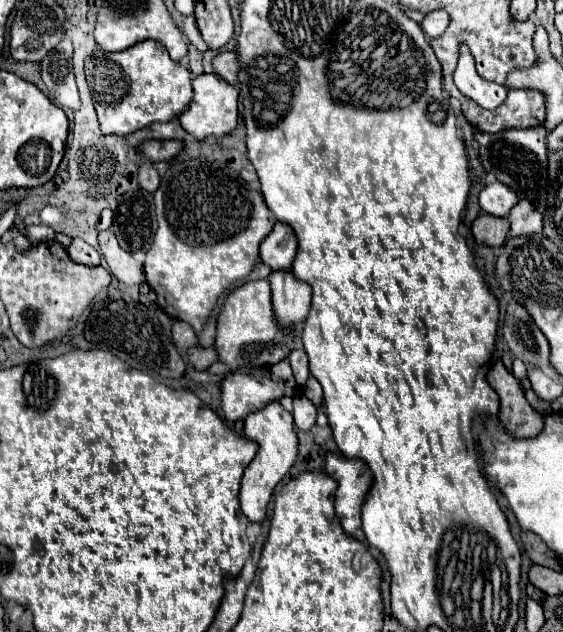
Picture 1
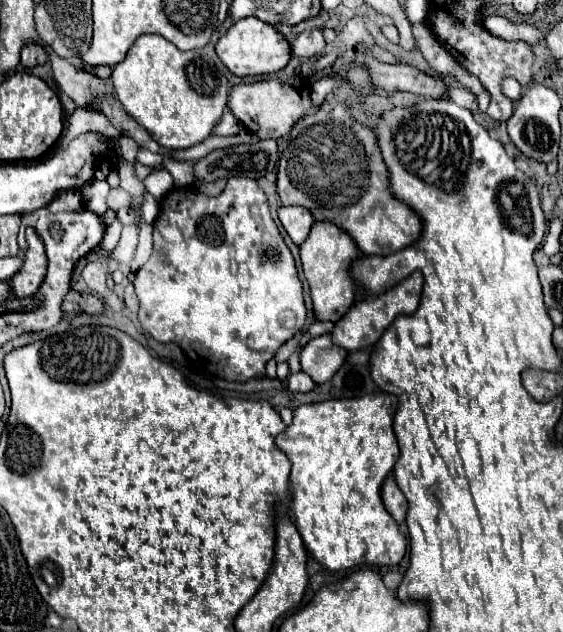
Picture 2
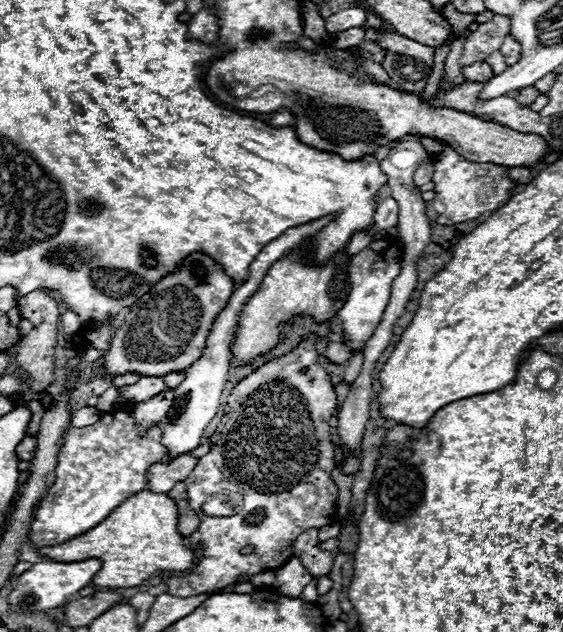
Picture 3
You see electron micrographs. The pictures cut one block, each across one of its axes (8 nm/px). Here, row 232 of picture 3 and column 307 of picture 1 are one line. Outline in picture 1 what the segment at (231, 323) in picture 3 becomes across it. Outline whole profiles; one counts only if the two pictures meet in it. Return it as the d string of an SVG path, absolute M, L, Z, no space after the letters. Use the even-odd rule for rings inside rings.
M274 270L268 280L272 284L276 320L282 328L290 328L294 332L310 312L312 290L308 284L296 280L292 270Z

